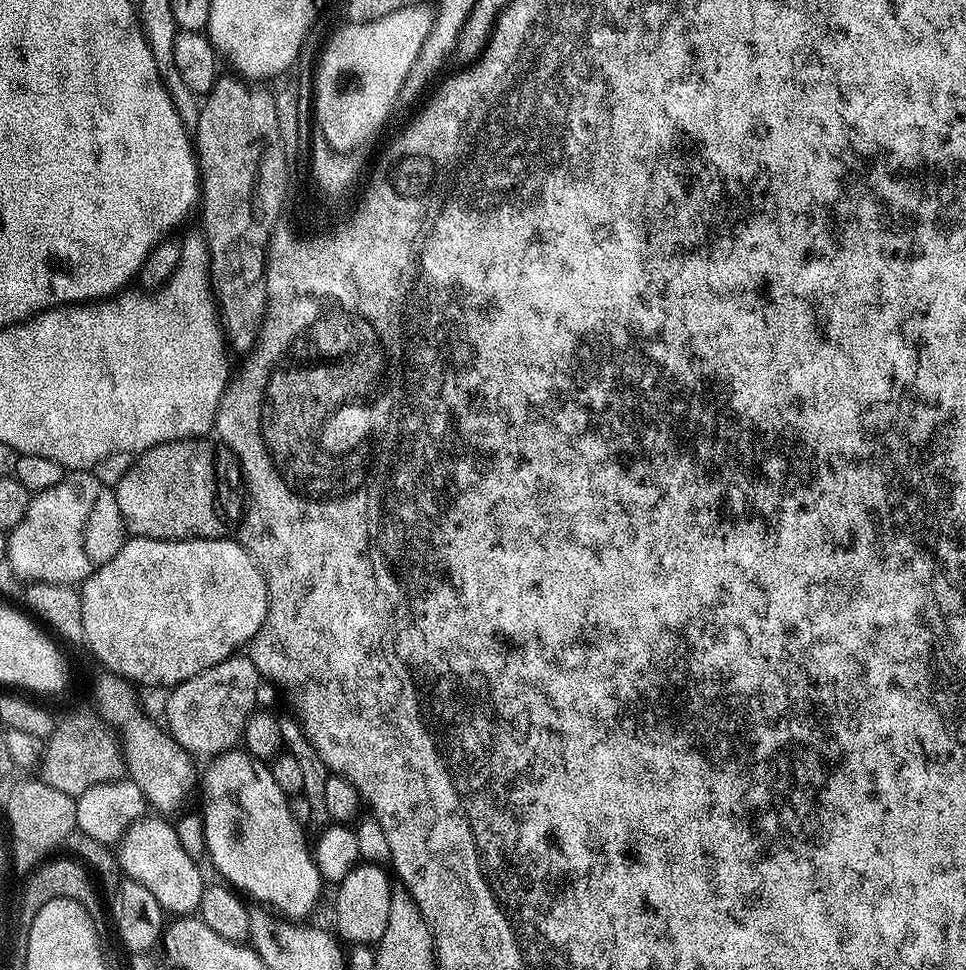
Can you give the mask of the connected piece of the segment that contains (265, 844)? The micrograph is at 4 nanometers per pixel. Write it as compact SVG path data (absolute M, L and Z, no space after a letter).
M246 751L222 752L211 757L209 764L212 765L209 766L206 776L204 808L202 807L207 859L212 859L213 866L220 871L219 879L227 882L249 901L257 900L260 903L257 905L271 910L285 921L303 921L303 916L308 916L315 910L326 881L316 864L310 840L304 837L304 828L296 821L296 816L288 805L289 797L278 786L278 782L274 782L271 767Z

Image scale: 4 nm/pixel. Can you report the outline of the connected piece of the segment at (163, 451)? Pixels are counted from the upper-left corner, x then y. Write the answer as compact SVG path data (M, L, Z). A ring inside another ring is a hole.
M171 440L133 459L122 482L114 485L118 510L129 537L222 540L237 531L246 508L240 463L229 448L212 445L210 441Z

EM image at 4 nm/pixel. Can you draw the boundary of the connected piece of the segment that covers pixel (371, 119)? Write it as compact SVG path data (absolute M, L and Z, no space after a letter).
M408 2L404 7L386 14L386 19L380 20L380 24L364 24L364 28L351 26L351 28L348 28L348 32L340 32L340 36L336 36L336 40L326 40L326 43L323 45L324 53L320 56L320 65L316 68L316 128L320 134L325 136L325 140L333 153L352 154L350 152L354 151L355 148L362 147L387 122L388 115L392 112L392 107L398 104L399 91L404 88L407 75L410 74L411 67L416 63L426 38L432 31L433 21L434 12L431 7L428 9L424 4Z

